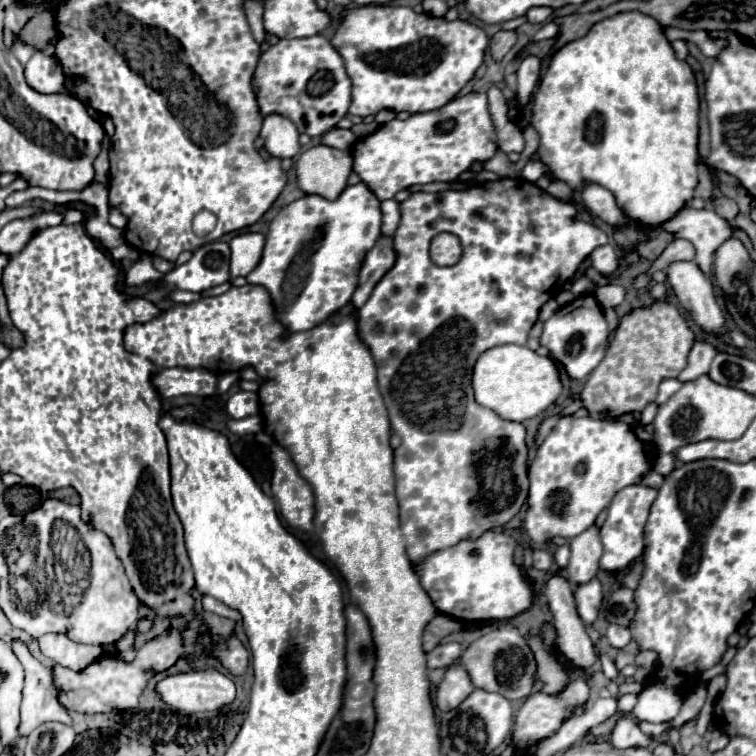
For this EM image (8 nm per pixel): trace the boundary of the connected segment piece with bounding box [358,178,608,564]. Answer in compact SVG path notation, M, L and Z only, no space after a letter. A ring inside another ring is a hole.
M500 178L496 182L486 182L482 186L474 186L470 190L462 190L462 192L440 192L440 194L428 194L428 192L414 192L408 200L404 200L400 204L400 212L402 212L402 220L400 226L394 234L394 244L396 244L396 252L398 252L398 260L394 264L394 268L376 284L372 296L368 298L368 302L358 310L358 332L360 338L364 340L364 344L370 348L376 368L378 368L378 386L380 392L384 396L384 404L388 408L390 414L390 424L394 434L398 434L402 438L400 448L394 450L394 472L396 472L396 498L400 502L400 528L402 534L406 536L408 542L408 556L414 564L422 564L430 554L442 550L442 548L450 548L454 544L458 544L460 540L476 540L480 538L484 532L496 528L496 526L504 526L508 524L524 506L526 498L528 498L528 444L526 444L526 428L520 422L510 422L510 420L502 420L494 410L480 406L474 400L474 390L472 390L472 370L474 370L474 362L478 360L478 356L494 346L502 346L502 344L526 344L528 340L528 332L534 326L534 322L538 320L538 312L540 308L552 298L552 286L554 290L562 290L562 286L574 276L574 272L578 270L578 266L584 262L584 258L590 256L590 252L598 246L604 246L608 242L608 236L596 228L590 222L584 220L574 220L576 216L576 208L568 202L556 200L552 198L548 192L540 190L536 184L526 182L522 178ZM440 232L452 232L460 238L462 242L462 258L456 266L448 266L448 268L440 268L436 266L430 256L428 256L428 246L430 240L440 234Z

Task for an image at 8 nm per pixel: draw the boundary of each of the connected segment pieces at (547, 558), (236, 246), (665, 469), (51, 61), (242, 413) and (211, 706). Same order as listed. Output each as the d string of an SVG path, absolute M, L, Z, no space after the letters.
M536 548L534 554L532 554L532 558L534 558L534 568L536 568L536 570L550 570L550 566L552 566L552 556L550 556L546 550Z
M238 234L230 240L232 248L232 262L230 262L230 276L248 276L256 268L262 258L264 250L264 236L262 234Z
M658 454L654 470L662 476L668 476L674 470L674 466L676 466L676 458L672 454Z
M34 52L34 56L24 66L24 78L30 88L42 94L68 92L68 82L60 72L60 64L56 64L54 56L44 52Z
M236 392L226 402L226 412L232 418L246 418L258 414L258 394L256 392Z
M190 672L162 680L156 690L162 700L186 714L218 712L236 696L234 682L220 672Z

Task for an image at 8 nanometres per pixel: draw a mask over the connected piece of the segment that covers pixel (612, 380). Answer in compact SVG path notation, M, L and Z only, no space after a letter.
M660 300L648 308L634 310L620 320L608 352L598 368L590 374L582 402L592 418L610 418L626 412L642 412L642 408L656 400L658 384L664 378L676 378L688 360L694 344L694 334L676 306Z

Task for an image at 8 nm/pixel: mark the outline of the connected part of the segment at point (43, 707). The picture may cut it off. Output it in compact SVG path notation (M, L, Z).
M12 640L12 650L18 656L20 664L26 672L26 682L22 690L22 724L20 732L30 734L44 722L56 720L72 726L72 718L64 708L60 708L56 700L56 688L52 688L52 674L44 668L26 648L22 640Z

